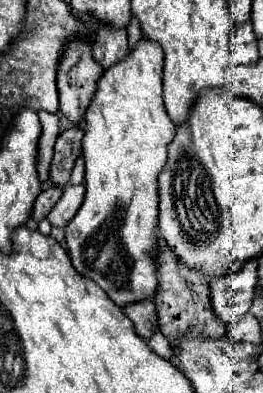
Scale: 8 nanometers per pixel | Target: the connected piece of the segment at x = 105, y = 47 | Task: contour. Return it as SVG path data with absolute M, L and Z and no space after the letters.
M107 23L99 25L93 53L95 59L103 65L103 69L111 67L115 61L121 61L127 55L127 29L119 29Z

